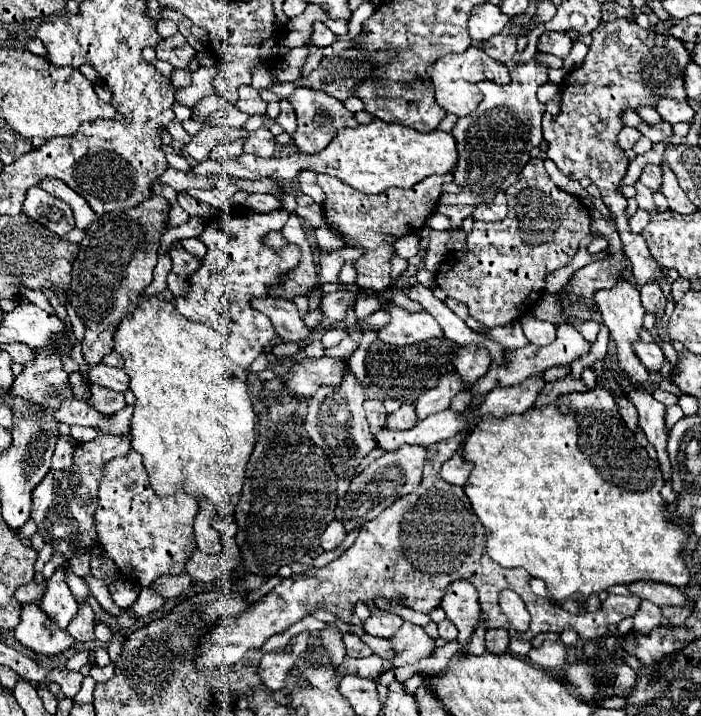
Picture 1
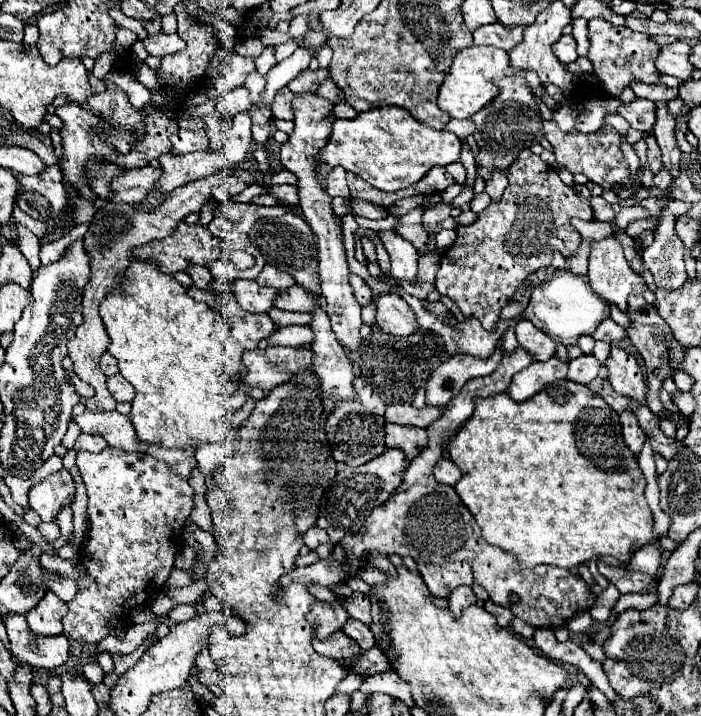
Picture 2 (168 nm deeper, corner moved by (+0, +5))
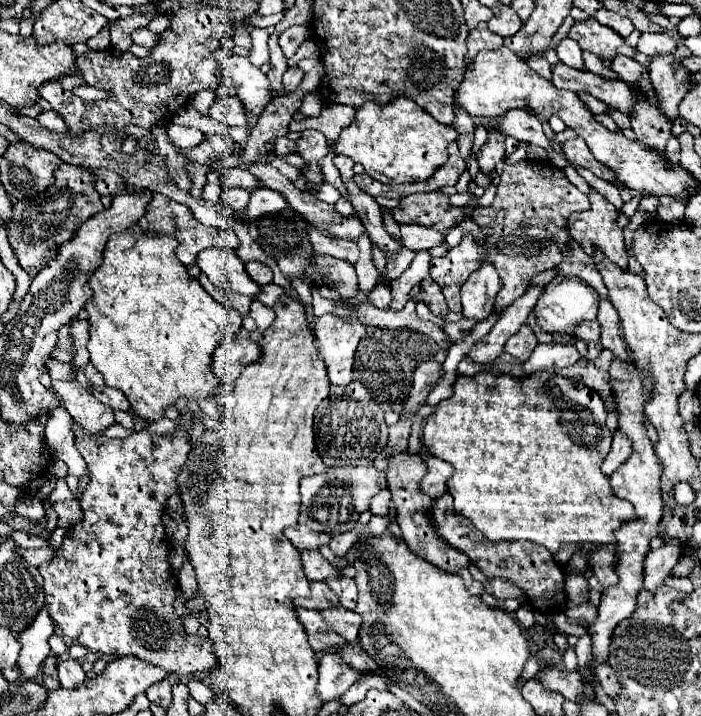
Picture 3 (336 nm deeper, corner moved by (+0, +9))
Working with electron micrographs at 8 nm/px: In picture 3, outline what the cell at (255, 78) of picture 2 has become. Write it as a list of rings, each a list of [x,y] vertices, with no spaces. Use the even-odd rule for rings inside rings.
[[[219,46],[213,52],[213,58],[217,60],[221,74],[235,84],[237,96],[247,106],[249,114],[259,118],[263,108],[271,100],[267,76],[257,66],[253,66],[249,62],[249,58],[239,56],[239,54],[235,54],[233,50],[227,50],[227,48]]]

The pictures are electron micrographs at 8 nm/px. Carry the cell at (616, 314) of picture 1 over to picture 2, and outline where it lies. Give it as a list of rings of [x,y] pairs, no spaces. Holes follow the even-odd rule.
[[[613,236],[591,244],[587,276],[593,290],[621,312],[629,310],[629,294],[643,294],[647,290],[645,280],[629,268],[623,248]]]

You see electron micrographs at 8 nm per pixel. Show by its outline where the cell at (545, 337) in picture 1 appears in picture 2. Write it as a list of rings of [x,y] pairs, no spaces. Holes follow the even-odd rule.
[[[521,320],[515,326],[515,332],[517,332],[519,346],[527,348],[537,360],[549,360],[555,354],[557,342],[553,342],[553,338],[549,338],[549,334],[537,330],[537,326],[533,326],[531,322]]]

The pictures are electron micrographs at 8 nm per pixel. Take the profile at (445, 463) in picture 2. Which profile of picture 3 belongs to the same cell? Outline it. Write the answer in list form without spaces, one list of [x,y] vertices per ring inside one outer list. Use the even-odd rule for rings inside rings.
[[[427,454],[423,462],[427,466],[427,474],[421,480],[421,490],[431,498],[441,498],[447,490],[445,482],[453,474],[453,466],[449,466],[445,460],[435,458],[431,454]]]

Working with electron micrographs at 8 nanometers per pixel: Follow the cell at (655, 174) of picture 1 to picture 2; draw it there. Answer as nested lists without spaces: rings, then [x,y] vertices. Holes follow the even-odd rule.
[[[645,132],[645,142],[647,142],[647,158],[649,158],[649,168],[653,174],[657,174],[661,170],[661,152],[659,146],[653,138],[651,132]]]

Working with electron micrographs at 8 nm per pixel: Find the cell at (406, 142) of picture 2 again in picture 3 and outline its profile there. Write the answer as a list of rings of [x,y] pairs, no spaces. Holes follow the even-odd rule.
[[[395,98],[387,104],[371,100],[357,108],[353,122],[343,128],[335,142],[335,152],[361,164],[369,176],[383,184],[423,182],[447,162],[447,144],[455,138],[457,130],[453,126],[439,124],[411,98]]]

